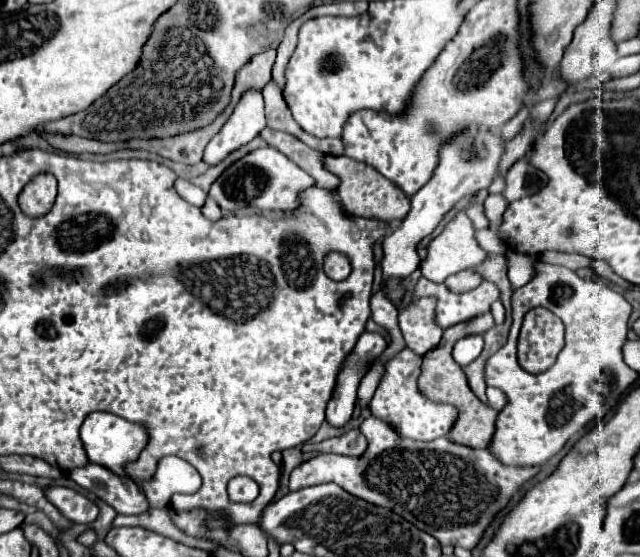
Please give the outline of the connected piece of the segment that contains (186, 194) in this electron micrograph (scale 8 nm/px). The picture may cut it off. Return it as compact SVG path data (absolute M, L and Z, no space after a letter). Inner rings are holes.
M178 178L178 182L176 182L176 190L178 190L178 194L184 198L184 200L188 200L190 204L194 204L194 206L202 206L204 202L206 202L206 198L208 198L208 194L202 190L202 188L198 188L198 186L194 186L192 182L188 182L188 180L182 180L182 178Z

